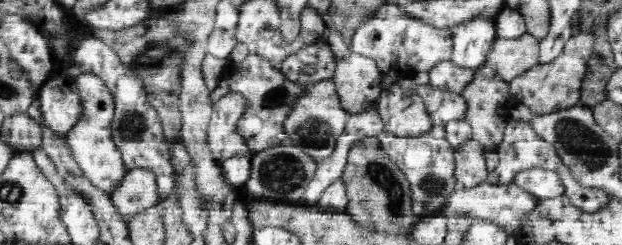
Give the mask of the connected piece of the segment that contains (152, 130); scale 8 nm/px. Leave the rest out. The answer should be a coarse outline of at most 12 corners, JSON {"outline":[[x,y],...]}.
{"outline":[[98,38],[73,59],[114,100],[111,134],[127,170],[175,195],[169,139],[142,80]]}

